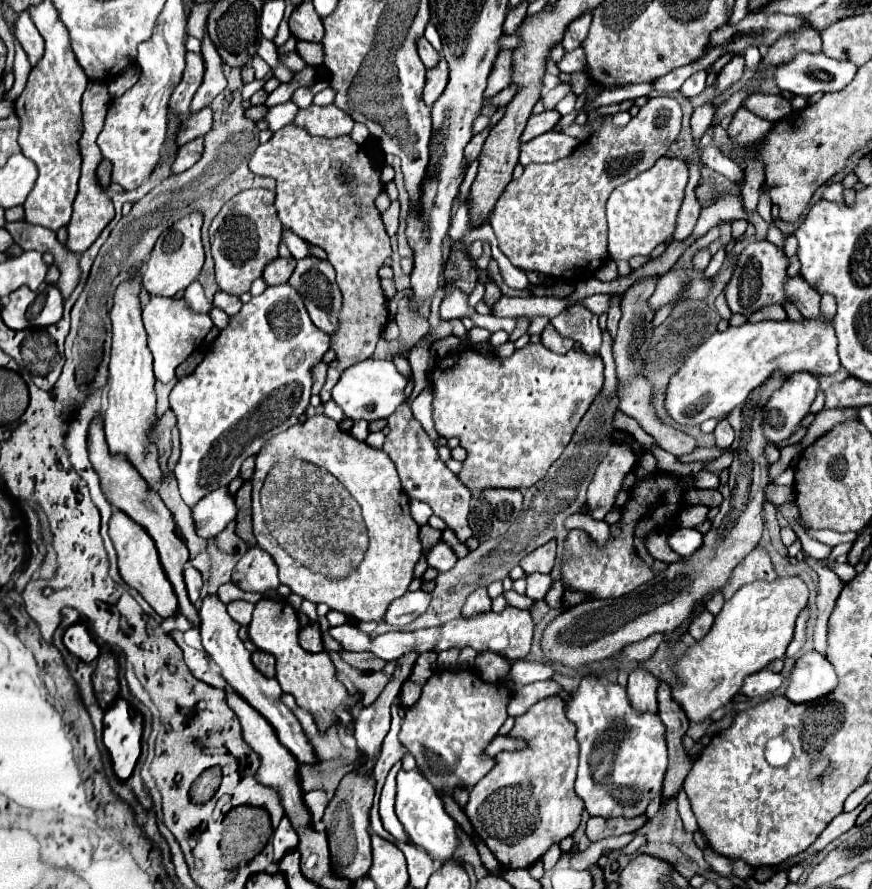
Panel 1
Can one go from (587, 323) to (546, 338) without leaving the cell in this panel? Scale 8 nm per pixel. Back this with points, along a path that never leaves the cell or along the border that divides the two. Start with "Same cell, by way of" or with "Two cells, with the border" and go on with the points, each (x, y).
Two cells, with the border (551, 323), (562, 335), (569, 337), (571, 340), (574, 340), (575, 342)

